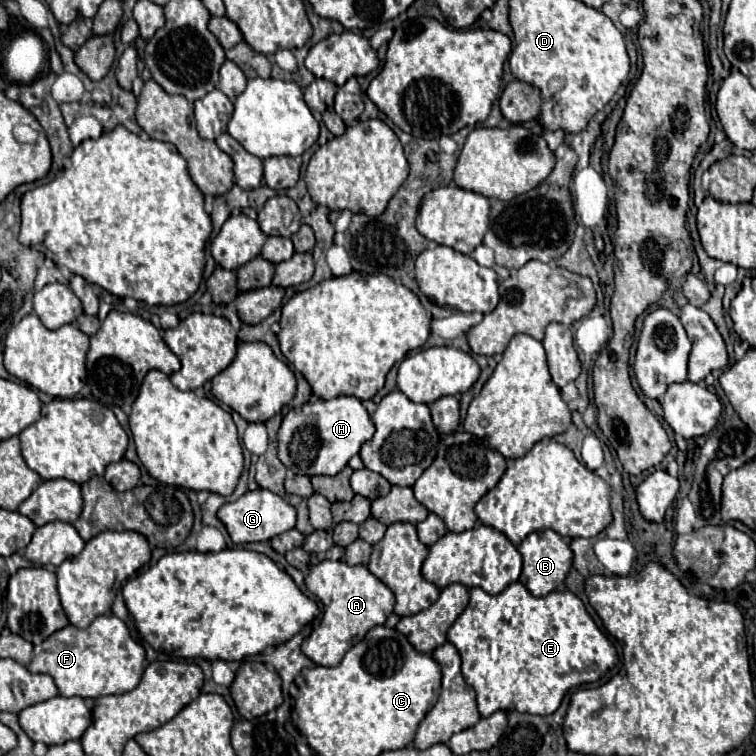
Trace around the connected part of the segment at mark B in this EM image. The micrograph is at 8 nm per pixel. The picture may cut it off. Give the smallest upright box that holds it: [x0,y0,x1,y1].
[518,529,572,597]

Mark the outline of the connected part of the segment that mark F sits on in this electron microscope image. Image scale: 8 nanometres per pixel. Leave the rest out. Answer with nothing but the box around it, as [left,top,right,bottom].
[28,615,144,697]

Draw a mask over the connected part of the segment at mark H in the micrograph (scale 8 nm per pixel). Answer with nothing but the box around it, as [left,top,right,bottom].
[278,397,374,475]

